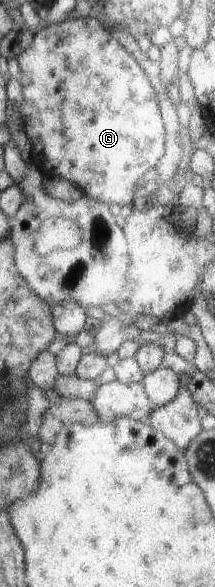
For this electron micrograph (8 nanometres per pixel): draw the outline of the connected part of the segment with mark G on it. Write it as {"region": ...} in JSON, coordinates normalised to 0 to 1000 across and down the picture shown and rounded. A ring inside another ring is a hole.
{"region":[[[460,31],[326,32],[284,39],[219,43],[181,51],[140,82],[116,85],[84,104],[102,116],[102,140],[112,145],[112,174],[98,201],[107,220],[135,237],[144,261],[135,271],[167,284],[200,288],[209,302],[284,302],[316,305],[386,330],[460,339],[502,348],[549,348],[558,351],[619,348],[628,339],[628,315],[665,305],[665,298],[702,288],[730,288],[767,261],[767,220],[758,220],[758,191],[735,169],[735,152],[721,147],[716,129],[674,121],[670,114],[637,104],[637,99],[549,66],[526,63],[526,56],[488,48]]]}

